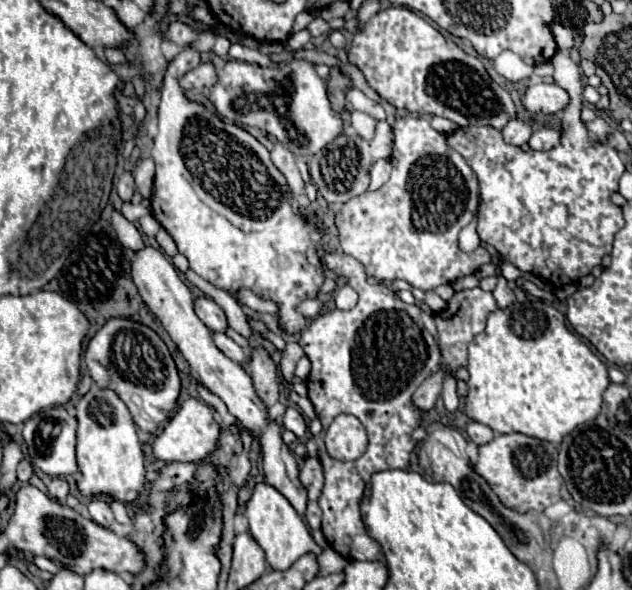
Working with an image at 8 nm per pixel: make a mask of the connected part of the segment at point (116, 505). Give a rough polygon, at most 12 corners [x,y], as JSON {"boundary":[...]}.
{"boundary":[[112,499],[110,507],[118,523],[132,523],[120,501]]}

